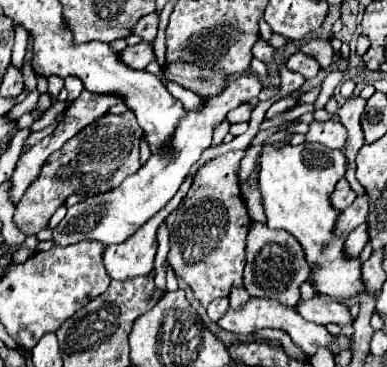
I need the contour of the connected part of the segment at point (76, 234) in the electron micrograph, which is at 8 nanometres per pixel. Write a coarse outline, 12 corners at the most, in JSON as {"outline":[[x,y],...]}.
{"outline":[[253,73],[187,113],[169,155],[69,207],[51,243],[123,243],[179,191],[227,111],[257,97]]}

